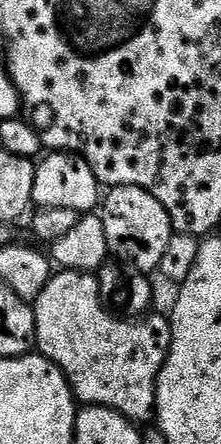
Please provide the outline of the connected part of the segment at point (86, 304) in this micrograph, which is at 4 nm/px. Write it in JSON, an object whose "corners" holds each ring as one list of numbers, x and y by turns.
{"corners":[[54,272,47,287,33,305,35,327,37,328,36,352,55,363,73,388,74,398,82,406,101,405,122,413,129,421,152,422,157,408,157,376,171,347,170,318,145,315,140,319,122,319,106,309,101,302,101,292,96,276,92,273]]}

